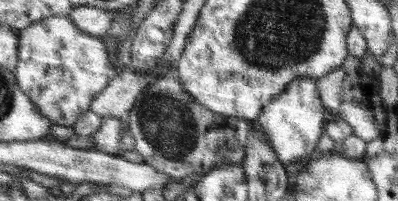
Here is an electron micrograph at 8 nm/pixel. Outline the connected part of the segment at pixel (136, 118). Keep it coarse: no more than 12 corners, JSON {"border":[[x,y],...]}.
{"border":[[174,67],[125,121],[176,182],[242,162],[250,121],[212,112]]}

